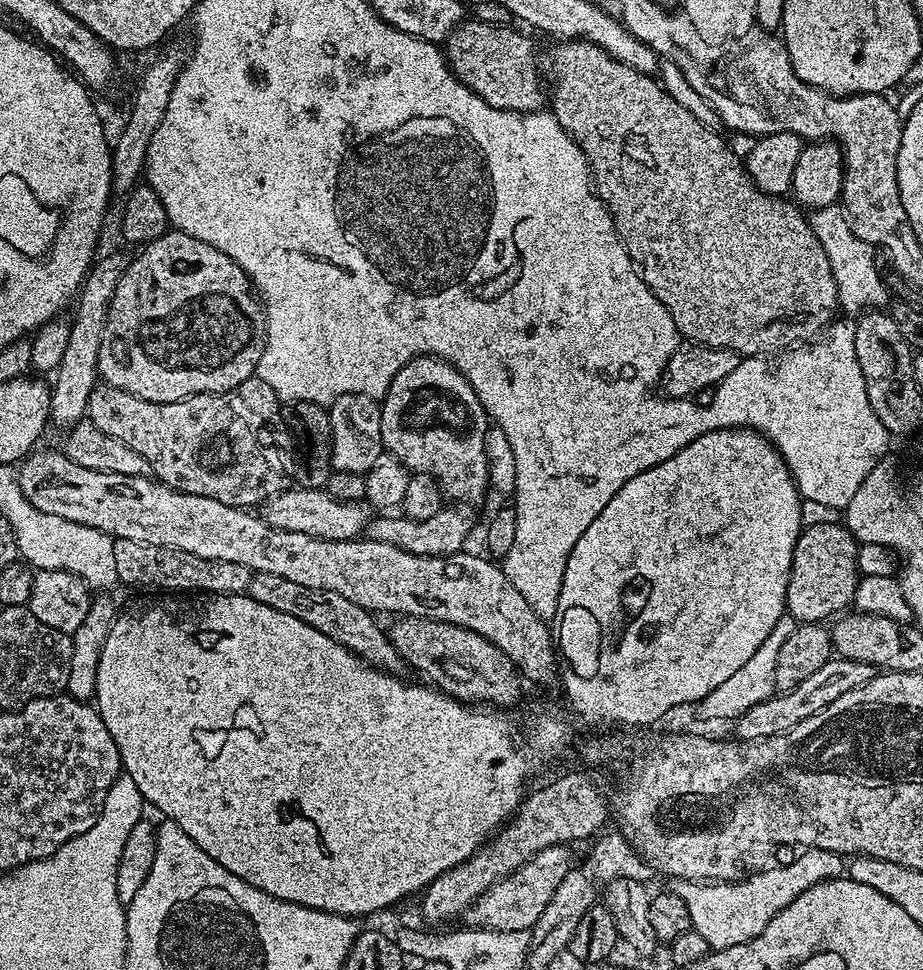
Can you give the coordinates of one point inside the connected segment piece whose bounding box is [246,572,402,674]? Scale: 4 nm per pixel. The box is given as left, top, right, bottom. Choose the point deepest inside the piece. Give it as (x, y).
(350, 625)

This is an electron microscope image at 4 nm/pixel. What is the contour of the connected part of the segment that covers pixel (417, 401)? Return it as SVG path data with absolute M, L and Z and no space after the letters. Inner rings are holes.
M416 356L390 382L380 404L382 418L382 442L384 451L408 467L409 473L421 472L434 478L440 486L443 499L460 506L472 506L475 500L489 491L488 467L486 466L486 434L490 417L482 402L466 382L466 378L453 364L436 356Z

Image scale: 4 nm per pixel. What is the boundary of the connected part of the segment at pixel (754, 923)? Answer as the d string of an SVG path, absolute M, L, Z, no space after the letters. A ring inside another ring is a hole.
M819 850L809 851L801 860L793 864L784 864L781 868L765 867L753 872L743 880L731 882L701 882L699 880L673 879L670 890L686 902L686 910L690 910L691 931L702 934L706 938L709 949L738 946L762 932L782 910L810 886L825 879L824 867L834 860L833 853Z

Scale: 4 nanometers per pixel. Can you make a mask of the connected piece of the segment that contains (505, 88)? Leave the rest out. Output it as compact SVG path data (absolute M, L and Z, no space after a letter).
M468 18L444 41L442 51L452 73L493 110L538 112L546 104L546 84L536 73L536 48L530 37L514 29Z

